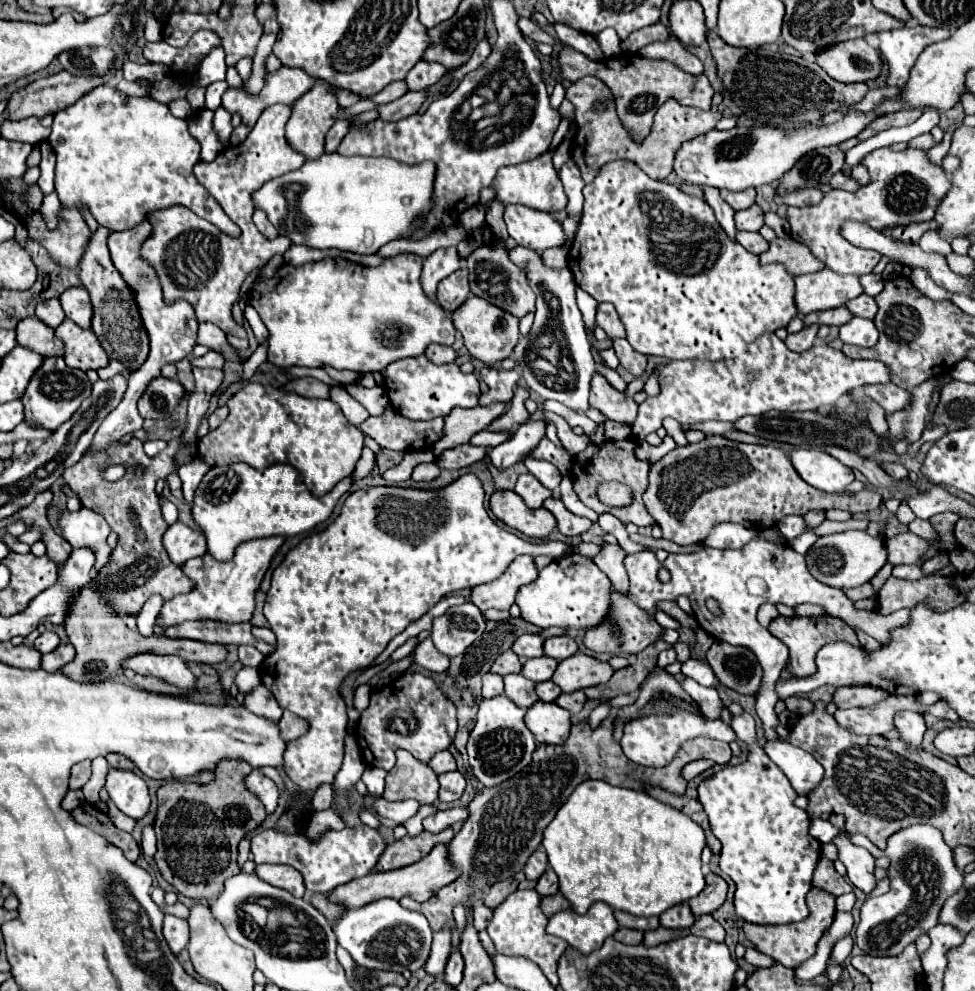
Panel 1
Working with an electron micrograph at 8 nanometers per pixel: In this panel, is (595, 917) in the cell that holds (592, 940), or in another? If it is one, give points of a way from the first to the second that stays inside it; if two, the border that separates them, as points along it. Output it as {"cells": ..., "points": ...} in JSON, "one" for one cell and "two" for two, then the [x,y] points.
{"cells":"one","points":[[594,929]]}

